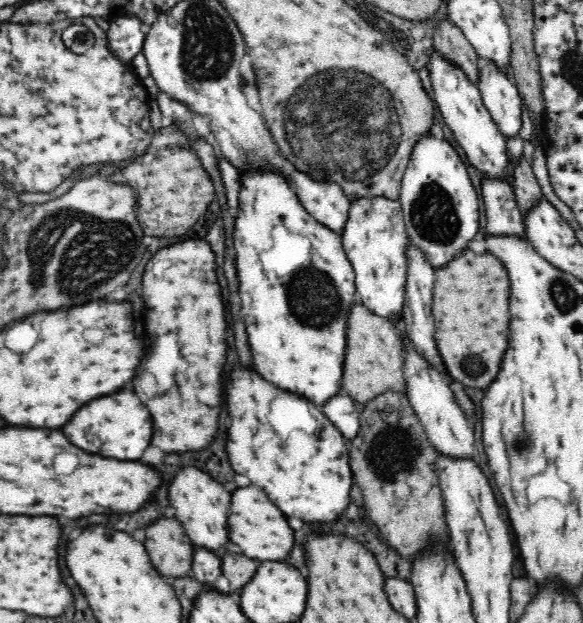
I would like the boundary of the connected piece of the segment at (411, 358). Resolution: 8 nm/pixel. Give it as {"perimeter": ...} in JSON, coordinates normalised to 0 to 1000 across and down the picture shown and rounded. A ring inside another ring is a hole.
{"perimeter":[[[683,514],[676,517],[679,526],[686,528],[693,535],[693,560],[696,560],[696,581],[693,581],[693,605],[696,605],[696,615],[700,615],[698,639],[703,644],[705,653],[715,665],[717,674],[727,692],[731,692],[732,705],[738,713],[748,721],[748,726],[763,732],[763,735],[774,735],[774,738],[813,738],[813,729],[816,729],[816,709],[813,708],[811,684],[801,676],[801,671],[794,666],[794,658],[780,647],[774,626],[767,618],[767,607],[756,604],[753,597],[748,597],[732,586],[732,581],[705,557],[705,549],[698,546],[695,539],[695,530],[691,530],[691,515]]]}

